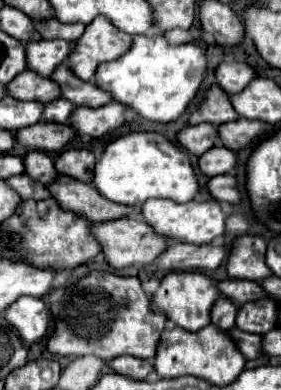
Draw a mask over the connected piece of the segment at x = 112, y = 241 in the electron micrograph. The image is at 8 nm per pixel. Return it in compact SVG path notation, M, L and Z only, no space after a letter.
M119 218L119 220L91 224L91 234L101 244L101 250L105 254L105 260L107 260L107 264L111 268L151 264L159 256L159 252L163 252L169 246L169 240L167 238L163 238L155 230L151 230L147 226L147 222L135 220L135 218Z

